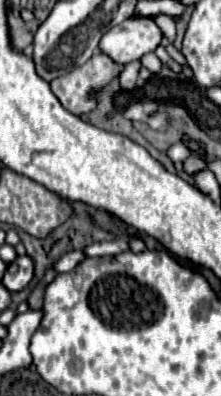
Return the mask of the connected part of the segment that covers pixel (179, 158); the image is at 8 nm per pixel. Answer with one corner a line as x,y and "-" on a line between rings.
180,142
172,144
172,146
166,150
166,156
168,156
172,162
178,162
178,164
182,164
188,154
190,154
190,150
186,150
186,146
180,144

